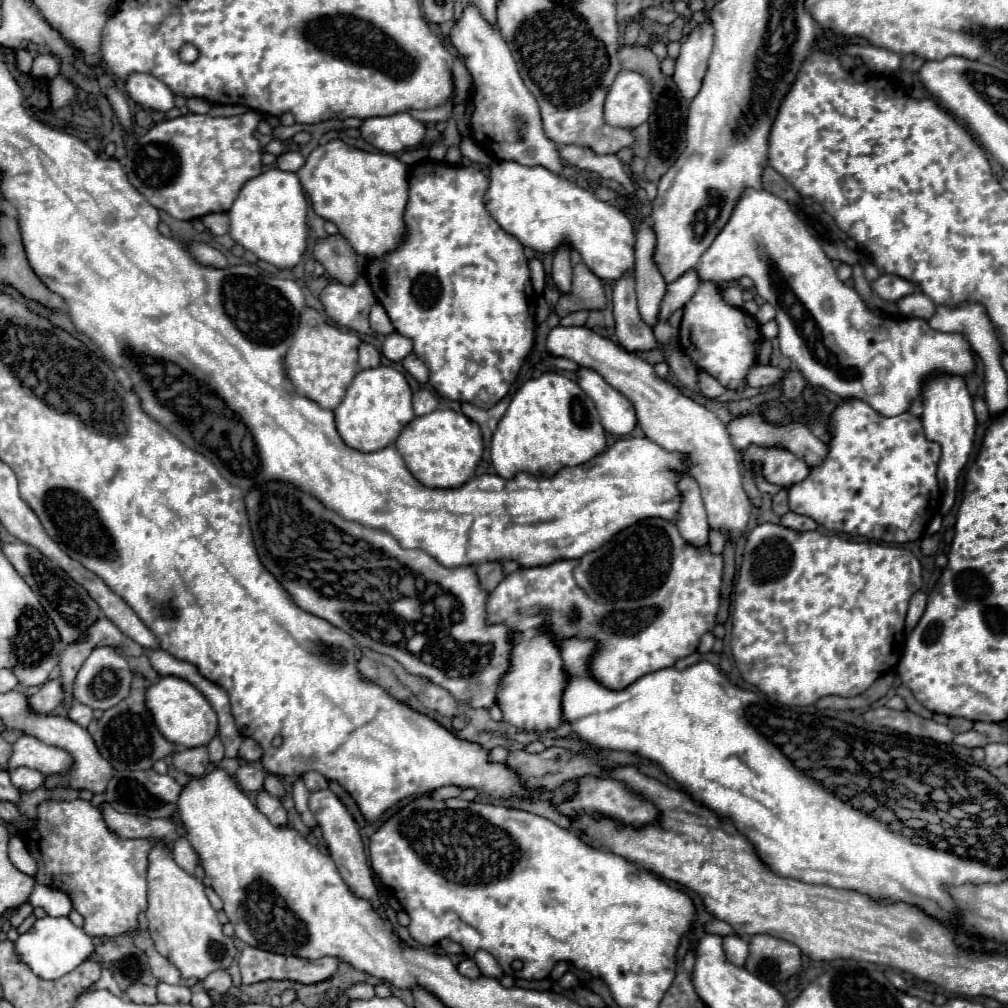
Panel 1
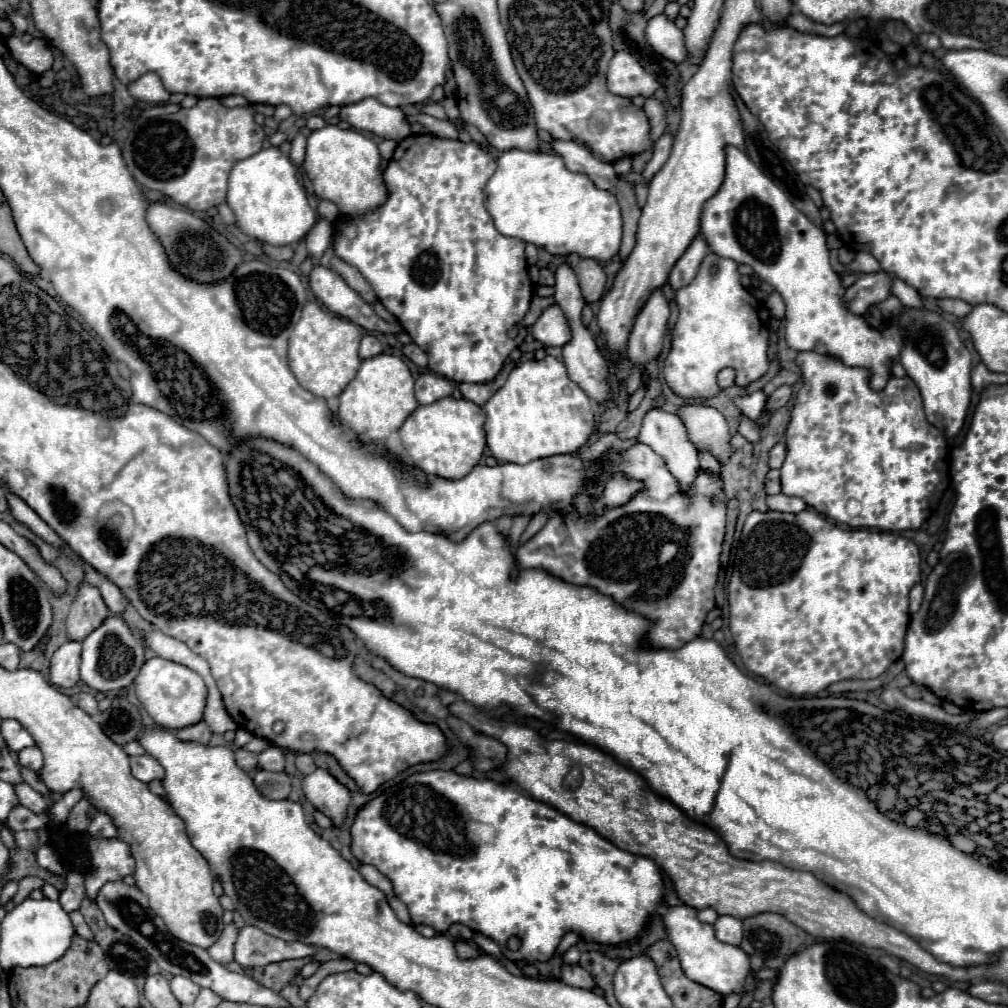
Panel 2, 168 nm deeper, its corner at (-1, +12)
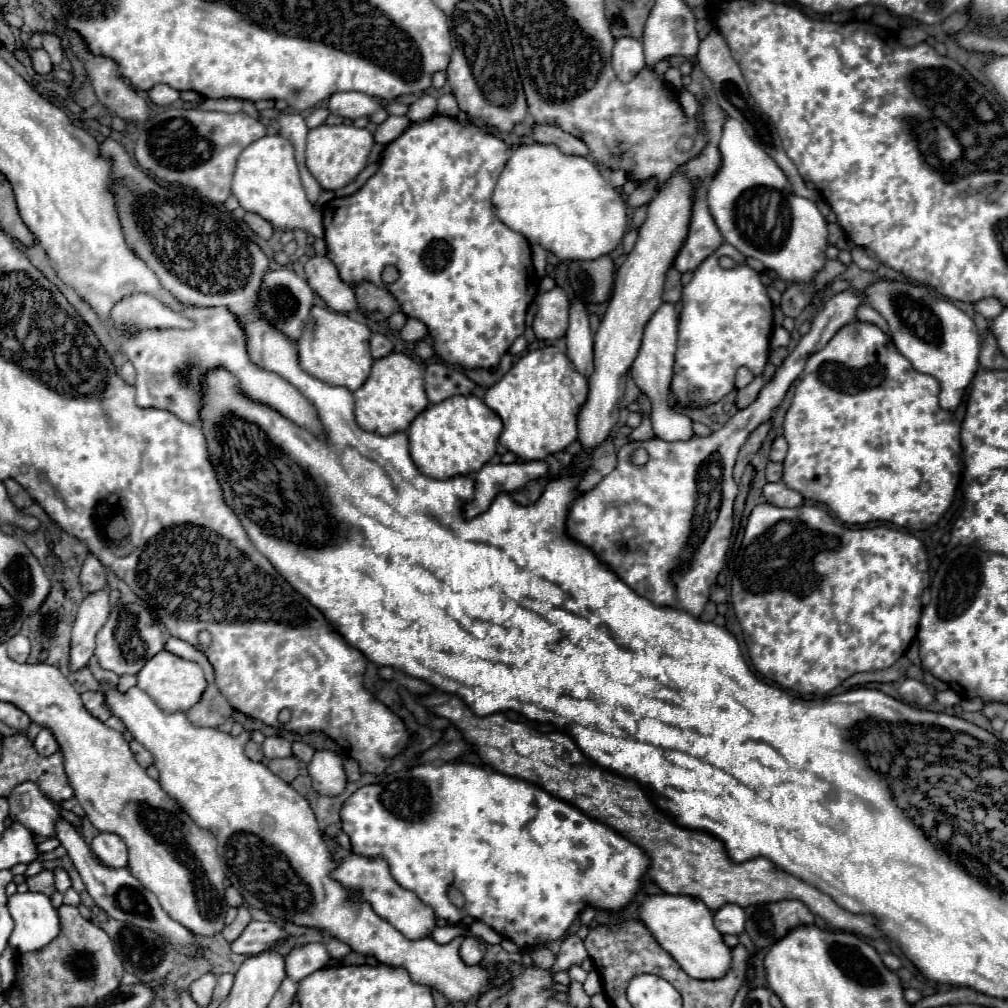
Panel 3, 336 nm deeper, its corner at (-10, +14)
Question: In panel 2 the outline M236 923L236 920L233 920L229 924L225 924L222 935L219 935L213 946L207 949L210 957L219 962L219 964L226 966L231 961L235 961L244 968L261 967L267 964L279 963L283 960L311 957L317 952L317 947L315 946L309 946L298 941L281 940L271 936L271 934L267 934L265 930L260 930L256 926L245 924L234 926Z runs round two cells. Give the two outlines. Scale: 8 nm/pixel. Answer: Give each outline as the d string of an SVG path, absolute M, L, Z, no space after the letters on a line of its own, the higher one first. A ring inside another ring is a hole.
M233 920L229 924L225 924L222 935L219 935L218 940L214 942L213 946L207 949L210 957L219 962L219 964L226 966L233 961L234 944L240 929L240 926L234 926L236 923L236 920Z
M242 924L234 944L234 958L241 967L261 967L283 960L311 957L317 947L298 941L285 941L256 926Z

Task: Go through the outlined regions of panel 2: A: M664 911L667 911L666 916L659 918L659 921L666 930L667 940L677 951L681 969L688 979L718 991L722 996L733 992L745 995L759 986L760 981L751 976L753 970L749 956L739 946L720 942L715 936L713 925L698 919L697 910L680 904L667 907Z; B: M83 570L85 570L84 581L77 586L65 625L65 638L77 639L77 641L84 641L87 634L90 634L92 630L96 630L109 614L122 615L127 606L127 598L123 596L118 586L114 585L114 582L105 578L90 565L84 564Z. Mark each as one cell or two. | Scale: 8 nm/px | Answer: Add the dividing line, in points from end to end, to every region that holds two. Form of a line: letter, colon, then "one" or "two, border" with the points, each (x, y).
A: one
B: two, border (84, 581), (93, 584), (99, 590), (102, 600), (110, 613)

